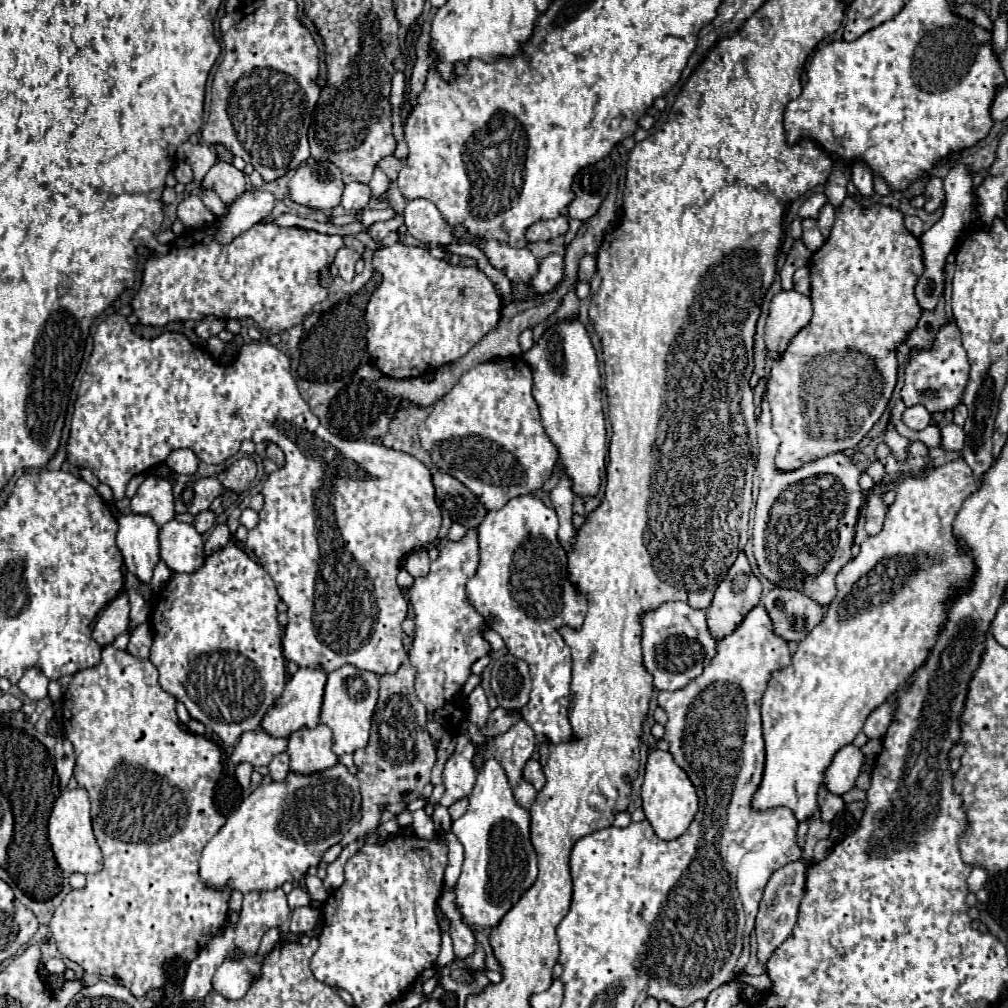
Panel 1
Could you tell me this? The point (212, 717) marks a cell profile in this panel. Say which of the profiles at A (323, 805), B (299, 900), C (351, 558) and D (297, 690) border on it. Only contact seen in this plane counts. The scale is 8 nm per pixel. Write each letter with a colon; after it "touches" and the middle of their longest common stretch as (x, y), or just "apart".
A: apart
B: apart
C: touches (264, 570)
D: touches (275, 702)

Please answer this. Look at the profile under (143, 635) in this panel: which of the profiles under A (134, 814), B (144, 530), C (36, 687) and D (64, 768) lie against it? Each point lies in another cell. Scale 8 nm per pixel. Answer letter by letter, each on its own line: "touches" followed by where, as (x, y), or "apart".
A: touches (135, 656)
B: apart
C: apart
D: apart

